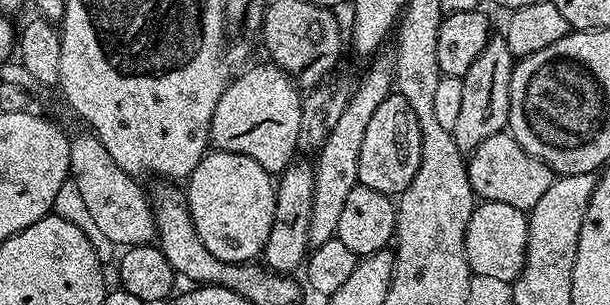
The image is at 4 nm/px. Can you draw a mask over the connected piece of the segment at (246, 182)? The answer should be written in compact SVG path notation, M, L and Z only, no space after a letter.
M205 152L204 158L194 167L192 174L186 178L186 196L188 210L194 219L194 227L198 231L198 239L210 251L210 255L218 255L223 261L251 262L264 252L264 244L270 239L272 225L276 221L276 194L273 174L267 173L254 159L237 153Z

